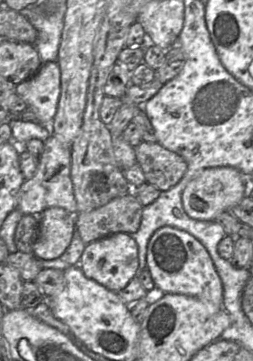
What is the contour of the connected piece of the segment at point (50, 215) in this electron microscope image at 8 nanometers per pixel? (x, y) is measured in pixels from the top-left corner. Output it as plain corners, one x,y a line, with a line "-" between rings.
51,207
39,216
39,234
33,245
33,255
39,260
60,257
71,243
75,230
75,214
63,208

